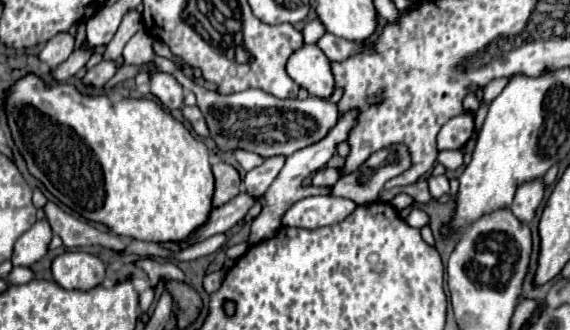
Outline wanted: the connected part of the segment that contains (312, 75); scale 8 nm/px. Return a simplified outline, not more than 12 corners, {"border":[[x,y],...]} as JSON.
{"border":[[304,44],[286,72],[310,96],[334,92],[330,60],[316,44]]}

